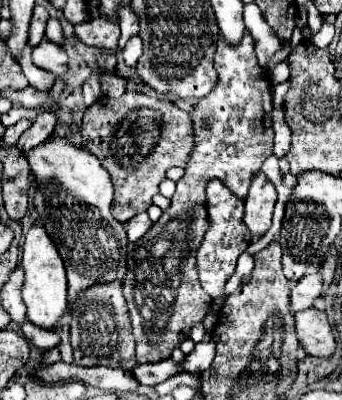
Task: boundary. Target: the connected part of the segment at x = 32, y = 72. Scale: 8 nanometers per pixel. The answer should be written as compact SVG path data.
M25 51L19 57L19 65L21 65L21 69L25 69L25 77L27 77L29 85L35 87L37 91L49 91L53 87L53 75L35 67L29 59L25 59Z

